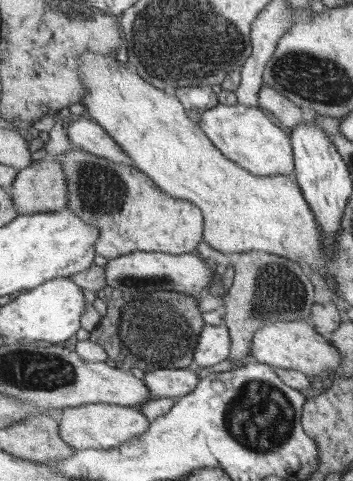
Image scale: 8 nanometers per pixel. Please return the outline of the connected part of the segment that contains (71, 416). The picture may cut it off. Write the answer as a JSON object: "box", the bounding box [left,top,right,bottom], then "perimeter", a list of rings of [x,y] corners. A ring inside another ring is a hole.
{"box":[60,404,151,449],"perimeter":[[[86,404],[85,406],[63,408],[60,423],[60,436],[75,449],[113,449],[126,441],[139,437],[151,427],[145,414],[128,406],[110,404]]]}

